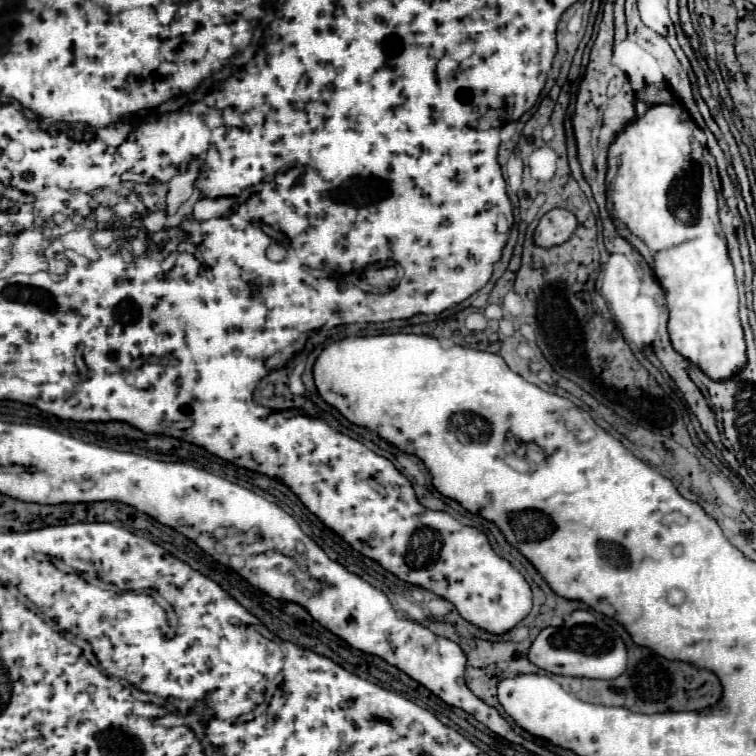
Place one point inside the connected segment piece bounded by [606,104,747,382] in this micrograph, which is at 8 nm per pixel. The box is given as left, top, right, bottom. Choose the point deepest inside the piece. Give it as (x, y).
(664, 204)

